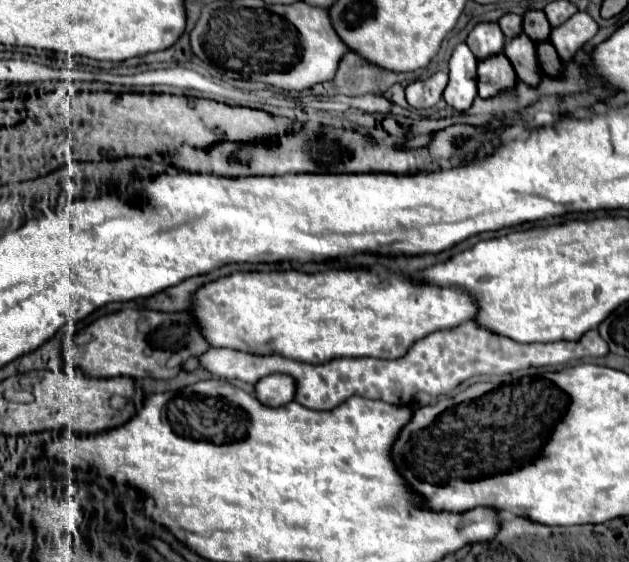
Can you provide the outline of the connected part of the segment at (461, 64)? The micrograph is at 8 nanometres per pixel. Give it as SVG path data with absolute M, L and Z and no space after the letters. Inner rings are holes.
M458 44L450 58L450 80L444 90L444 100L460 112L466 112L478 96L476 66L478 60L470 52L470 48L466 44Z

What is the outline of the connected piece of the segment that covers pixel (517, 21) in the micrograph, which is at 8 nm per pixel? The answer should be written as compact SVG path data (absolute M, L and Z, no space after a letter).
M506 14L506 16L502 16L498 24L500 24L500 28L502 28L502 32L506 34L508 40L512 40L514 36L518 36L518 34L522 32L522 18L516 16L516 14Z

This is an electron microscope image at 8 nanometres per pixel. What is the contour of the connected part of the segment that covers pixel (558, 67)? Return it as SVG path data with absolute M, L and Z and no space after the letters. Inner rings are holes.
M540 42L540 44L538 44L538 60L540 60L540 64L542 64L544 74L548 74L548 76L552 76L552 78L562 76L564 64L562 64L556 48L554 48L550 42Z

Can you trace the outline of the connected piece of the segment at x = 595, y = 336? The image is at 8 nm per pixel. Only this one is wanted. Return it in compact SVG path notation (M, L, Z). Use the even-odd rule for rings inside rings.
M472 320L456 326L456 328L448 328L448 330L438 330L432 332L428 336L424 336L422 340L414 342L410 346L410 350L396 360L378 360L378 358L336 358L330 360L326 364L304 364L304 362L294 362L282 356L256 356L256 354L246 354L246 352L238 352L238 350L228 350L228 348L210 348L208 352L204 352L198 360L200 366L204 370L208 370L214 378L220 380L242 380L242 382L250 382L256 384L260 378L270 376L270 374L288 374L294 378L296 382L296 396L294 400L298 404L302 404L304 408L312 408L312 410L332 410L336 408L336 404L342 404L344 400L348 400L350 396L360 396L360 398L372 398L372 400L382 400L388 404L410 404L412 396L416 392L426 392L430 396L444 396L450 390L454 390L462 380L470 378L470 376L482 376L482 374L510 374L516 370L524 370L524 368L536 368L536 366L558 366L558 364L566 364L570 360L578 360L578 358L586 358L586 356L604 356L608 354L608 346L606 342L600 338L598 330L590 330L586 332L578 342L552 342L552 344L518 344L510 338L504 336L496 336L484 328L478 328Z

